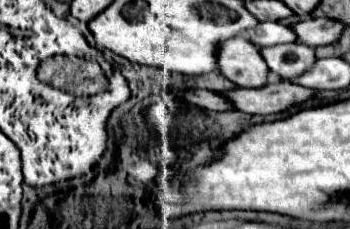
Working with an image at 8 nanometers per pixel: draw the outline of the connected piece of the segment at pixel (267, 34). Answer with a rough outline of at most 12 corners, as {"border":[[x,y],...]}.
{"border":[[259,23],[245,33],[257,47],[295,43],[297,35],[283,23]]}

